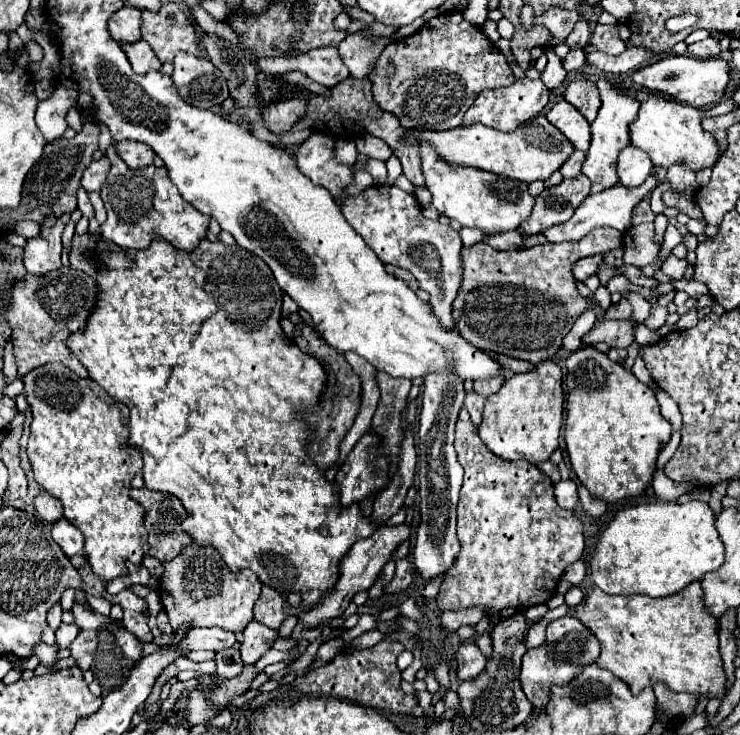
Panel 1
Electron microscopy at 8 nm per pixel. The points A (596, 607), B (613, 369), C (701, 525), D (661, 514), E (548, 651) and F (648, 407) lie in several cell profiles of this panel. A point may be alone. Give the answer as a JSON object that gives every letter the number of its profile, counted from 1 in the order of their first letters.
{"A":1,"B":2,"C":3,"D":3,"E":4,"F":2}

